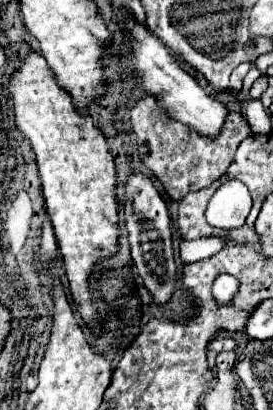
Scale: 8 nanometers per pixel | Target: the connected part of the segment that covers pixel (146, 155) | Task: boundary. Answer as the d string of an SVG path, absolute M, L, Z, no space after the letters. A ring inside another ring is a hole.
M154 96L139 101L132 108L132 112L134 114L130 116L130 123L137 135L139 157L145 163L145 167L151 169L159 177L159 181L167 189L167 195L175 201L183 199L191 191L205 189L215 179L223 177L227 173L227 167L233 163L235 149L239 147L239 143L253 133L247 119L241 113L229 111L219 135L215 139L207 139L199 135L195 129L171 117L158 117L159 114L166 113L158 107Z

